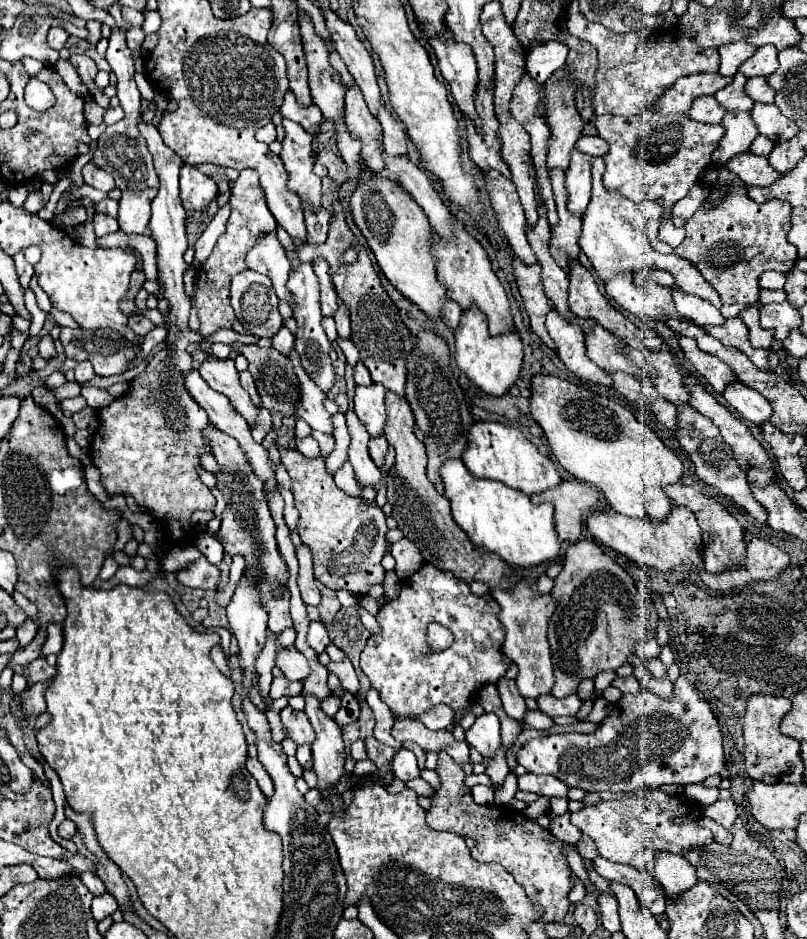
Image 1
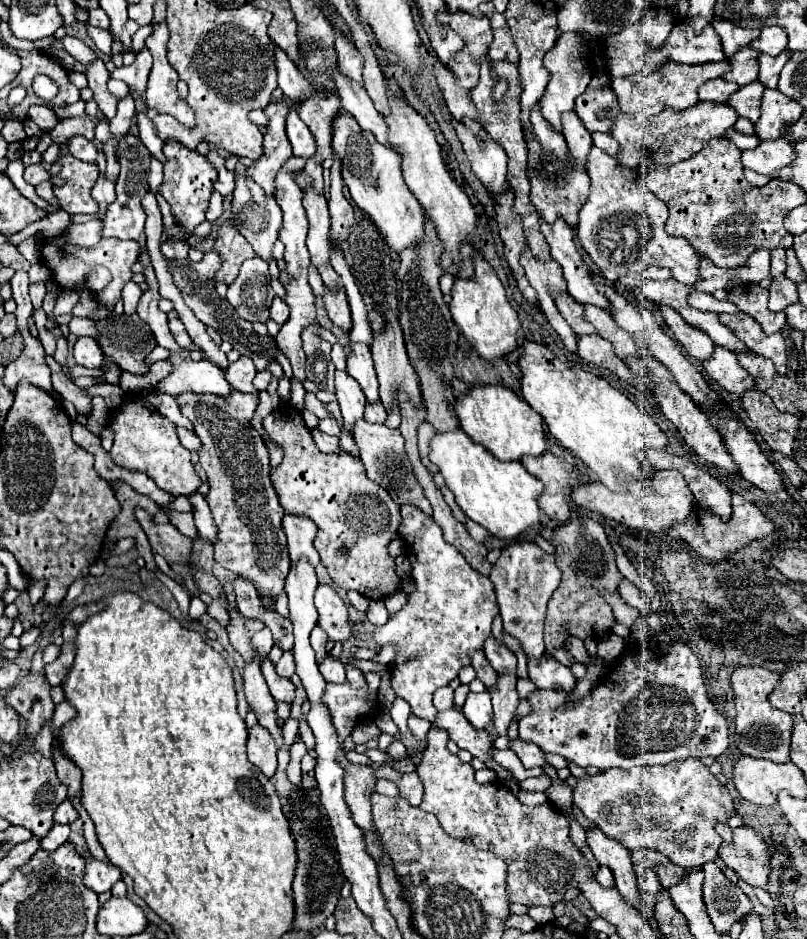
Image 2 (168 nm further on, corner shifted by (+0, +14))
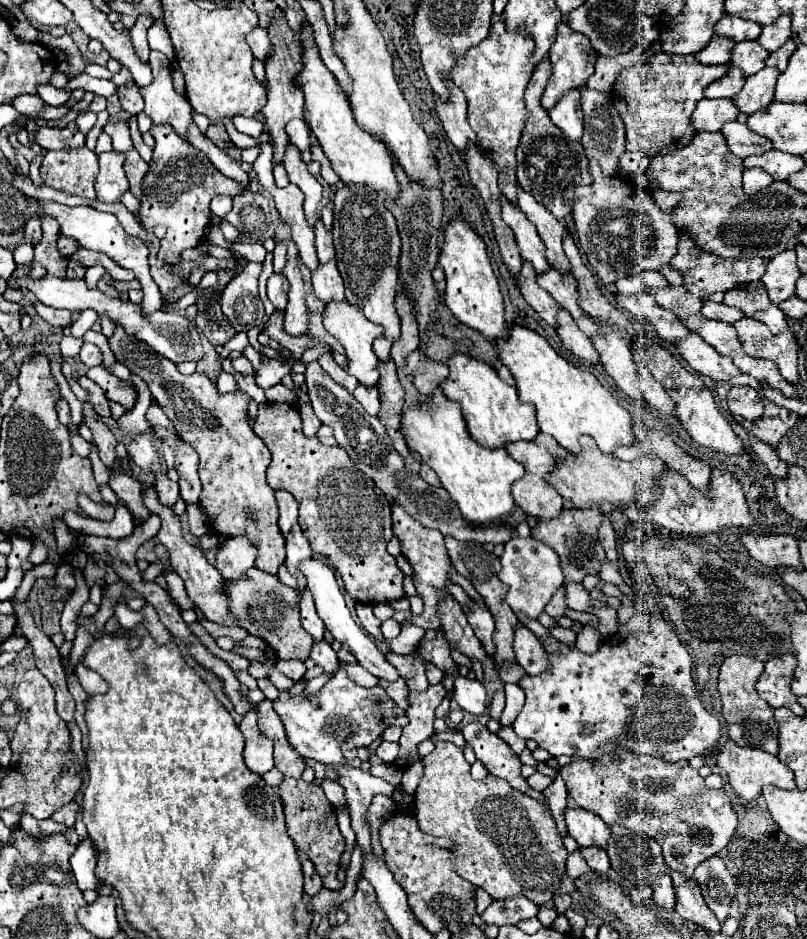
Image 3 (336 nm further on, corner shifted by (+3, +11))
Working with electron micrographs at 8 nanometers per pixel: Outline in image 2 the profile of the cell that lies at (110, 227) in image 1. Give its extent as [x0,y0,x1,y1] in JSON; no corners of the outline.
[92,175,116,219]

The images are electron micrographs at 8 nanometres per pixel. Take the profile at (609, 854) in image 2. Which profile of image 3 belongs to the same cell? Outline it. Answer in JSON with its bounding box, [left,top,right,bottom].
[563,808,609,848]

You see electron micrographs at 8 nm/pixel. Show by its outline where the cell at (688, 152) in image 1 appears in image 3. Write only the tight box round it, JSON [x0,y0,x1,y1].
[693,98,739,132]

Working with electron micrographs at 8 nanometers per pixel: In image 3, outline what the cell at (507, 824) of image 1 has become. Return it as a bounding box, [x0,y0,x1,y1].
[415,734,575,906]

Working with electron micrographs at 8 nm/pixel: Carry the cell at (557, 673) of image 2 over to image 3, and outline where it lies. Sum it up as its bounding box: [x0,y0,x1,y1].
[513,624,549,674]

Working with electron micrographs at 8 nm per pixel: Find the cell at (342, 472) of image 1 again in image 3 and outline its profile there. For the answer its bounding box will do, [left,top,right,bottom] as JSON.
[297,402,321,436]

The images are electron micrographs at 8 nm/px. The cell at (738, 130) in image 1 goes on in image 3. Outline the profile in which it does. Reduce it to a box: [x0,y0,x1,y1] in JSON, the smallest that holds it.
[733,68,779,116]

